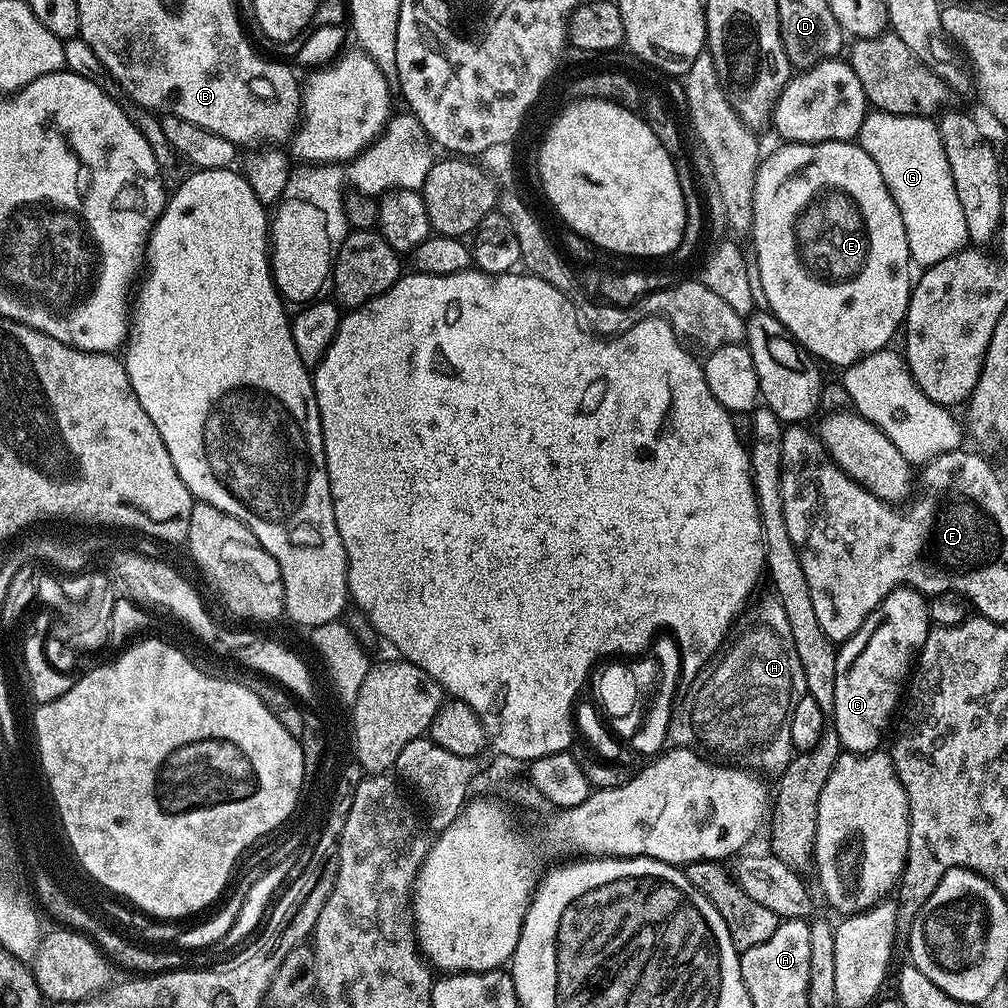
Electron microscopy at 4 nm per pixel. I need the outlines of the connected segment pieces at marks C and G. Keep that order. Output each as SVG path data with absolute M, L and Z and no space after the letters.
M911 586L896 588L878 605L858 626L851 638L839 645L838 675L834 681L834 710L830 714L831 723L836 729L840 746L846 752L874 752L881 747L884 731L893 723L892 711L897 711L906 688L906 681L913 671L930 631L928 618L928 600L925 593L917 592Z
M872 110L862 122L858 143L870 158L874 158L878 170L882 170L882 178L898 206L898 214L902 214L913 265L929 268L942 262L942 258L961 252L969 243L966 218L958 203L958 190L954 190L946 150L942 150L939 127L926 116Z

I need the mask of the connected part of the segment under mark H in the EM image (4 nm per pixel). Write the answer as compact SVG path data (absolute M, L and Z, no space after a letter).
M767 595L762 597L756 605L753 603L747 609L746 615L735 625L734 631L727 637L726 643L721 647L715 659L709 662L696 675L695 680L687 685L688 689L685 690L684 697L677 702L676 709L673 710L672 717L668 720L669 741L667 743L673 748L689 748L691 752L698 752L705 757L715 758L717 761L727 762L733 766L755 770L760 774L769 772L772 778L776 778L786 770L786 766L791 762L794 755L792 739L790 738L790 718L794 714L794 706L798 706L798 702L802 702L808 687L806 686L806 674L802 674L802 662L798 662L798 650L794 650L794 634L790 634L790 622L786 622L786 610L782 610L782 602L777 600L775 595Z

